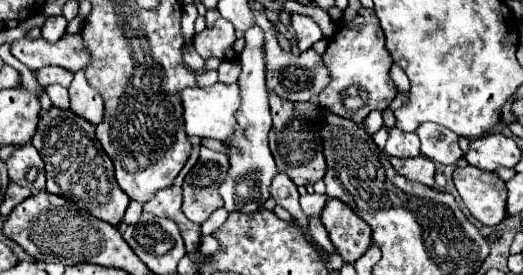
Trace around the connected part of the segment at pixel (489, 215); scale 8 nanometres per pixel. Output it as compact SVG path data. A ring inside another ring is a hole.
M467 165L455 169L453 183L465 207L483 225L499 225L507 217L507 187L495 173Z

